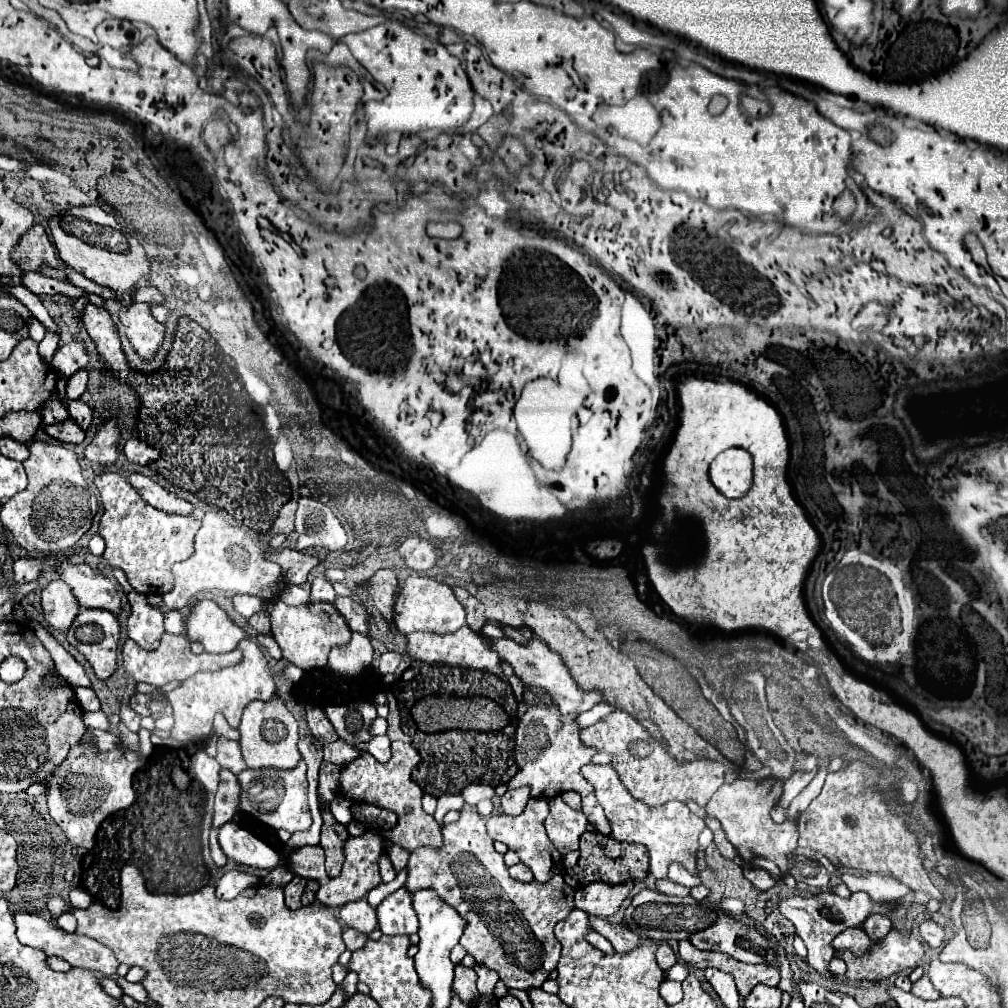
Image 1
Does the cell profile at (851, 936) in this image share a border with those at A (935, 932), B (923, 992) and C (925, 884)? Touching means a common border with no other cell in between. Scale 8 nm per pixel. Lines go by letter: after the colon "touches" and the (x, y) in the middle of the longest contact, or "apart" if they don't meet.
A: apart
B: apart
C: apart

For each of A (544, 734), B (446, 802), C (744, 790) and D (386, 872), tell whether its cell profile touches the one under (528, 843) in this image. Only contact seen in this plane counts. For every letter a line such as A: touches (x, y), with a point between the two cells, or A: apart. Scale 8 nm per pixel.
A: touches (539, 798)
B: apart
C: apart
D: apart

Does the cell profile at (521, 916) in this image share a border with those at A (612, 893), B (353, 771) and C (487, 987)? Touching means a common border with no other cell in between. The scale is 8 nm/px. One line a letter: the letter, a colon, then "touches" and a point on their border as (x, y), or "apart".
A: touches (573, 898)
B: touches (430, 847)
C: touches (490, 969)

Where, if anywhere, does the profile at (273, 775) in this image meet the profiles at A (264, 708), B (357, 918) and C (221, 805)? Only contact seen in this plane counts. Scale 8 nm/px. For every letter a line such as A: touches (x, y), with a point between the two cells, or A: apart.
A: touches (274, 768)
B: apart
C: touches (240, 791)

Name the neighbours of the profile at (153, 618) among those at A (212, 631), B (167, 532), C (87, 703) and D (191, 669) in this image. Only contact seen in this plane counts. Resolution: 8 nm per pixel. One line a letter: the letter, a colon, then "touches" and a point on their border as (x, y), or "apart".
A: apart
B: touches (129, 582)
C: apart
D: touches (147, 648)

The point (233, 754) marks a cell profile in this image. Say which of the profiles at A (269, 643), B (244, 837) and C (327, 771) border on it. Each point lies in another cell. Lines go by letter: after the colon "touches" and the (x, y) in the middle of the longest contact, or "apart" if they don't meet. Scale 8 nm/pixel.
A: apart
B: apart
C: apart

